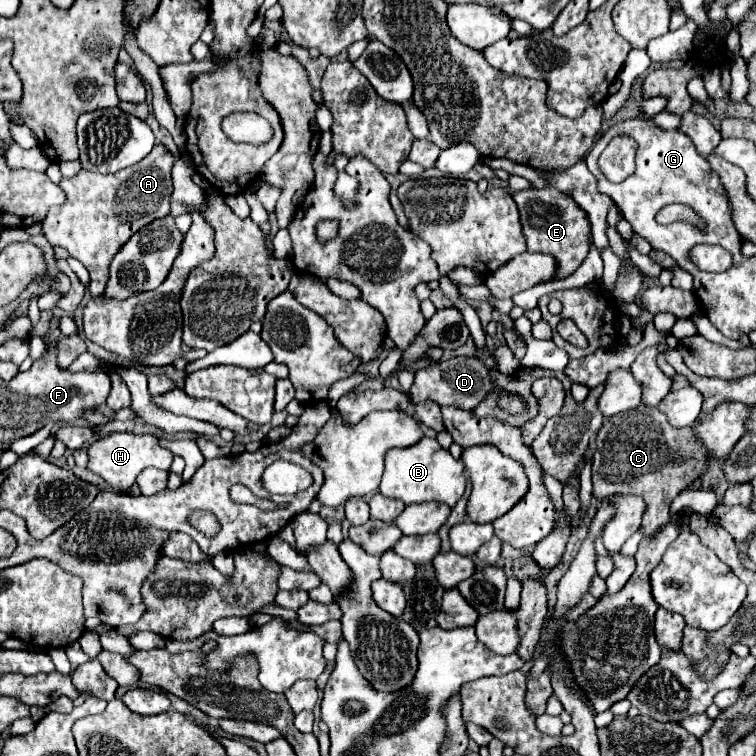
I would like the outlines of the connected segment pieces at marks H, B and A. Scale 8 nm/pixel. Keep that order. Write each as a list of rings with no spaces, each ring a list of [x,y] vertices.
[[[112,432],[108,436],[98,438],[88,446],[88,468],[102,476],[112,490],[116,492],[128,492],[134,484],[136,476],[150,466],[156,466],[160,470],[170,470],[170,464],[174,460],[174,454],[158,444],[158,438],[152,434],[128,434],[128,432]]]
[[[424,438],[420,444],[412,448],[394,448],[386,456],[386,470],[380,482],[380,492],[388,498],[402,500],[404,504],[418,504],[418,502],[444,502],[450,508],[462,498],[466,490],[464,478],[464,464],[462,460],[454,460],[448,450],[440,448],[434,438]]]
[[[156,144],[152,152],[132,168],[104,176],[80,170],[76,176],[60,180],[60,188],[66,192],[66,204],[50,208],[42,222],[42,232],[52,246],[66,248],[72,258],[78,258],[88,268],[92,276],[88,290],[92,296],[104,292],[108,266],[112,256],[120,250],[120,244],[124,244],[132,232],[138,232],[152,220],[170,214],[172,164],[172,154],[162,144]]]

